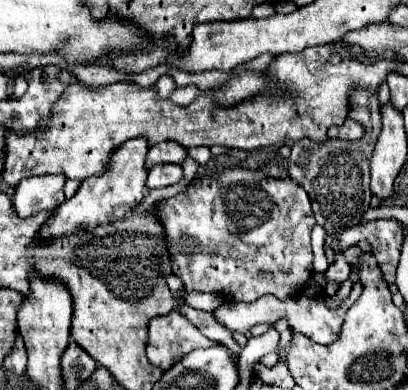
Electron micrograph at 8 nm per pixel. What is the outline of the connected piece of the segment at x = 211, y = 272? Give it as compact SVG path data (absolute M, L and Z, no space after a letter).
M233 168L233 170L223 170L223 172L215 172L209 176L203 176L201 180L193 180L191 186L169 198L169 200L161 200L157 204L157 216L161 218L165 230L167 230L167 238L169 238L169 252L173 254L173 274L177 274L183 280L185 290L201 290L201 292L213 292L213 294L221 294L227 300L235 300L235 302L255 302L265 294L273 294L279 300L289 300L295 298L301 288L309 282L311 274L313 274L313 250L311 250L311 230L315 226L315 216L311 210L311 200L307 196L307 192L295 184L291 178L269 178L263 176L259 172L251 172L251 170L241 170L241 168Z

